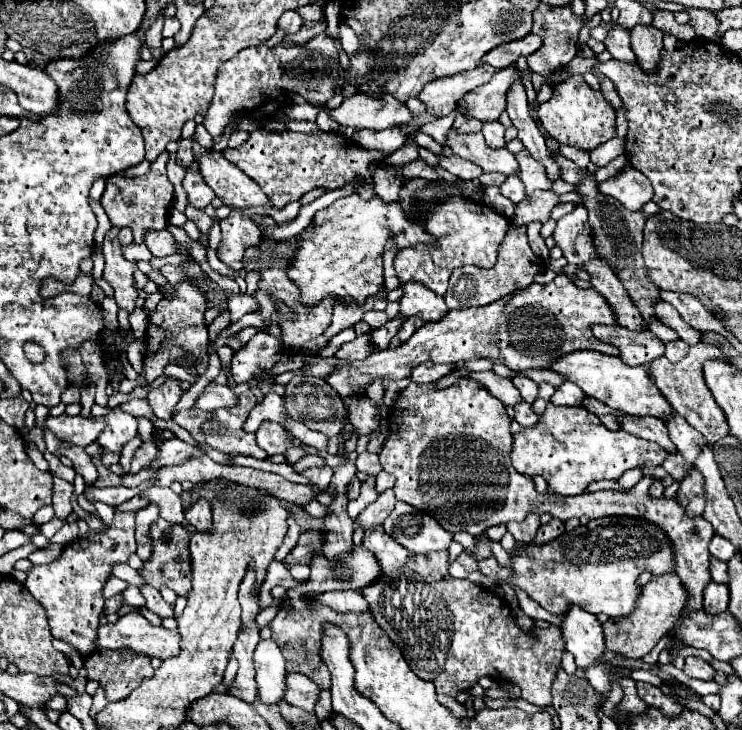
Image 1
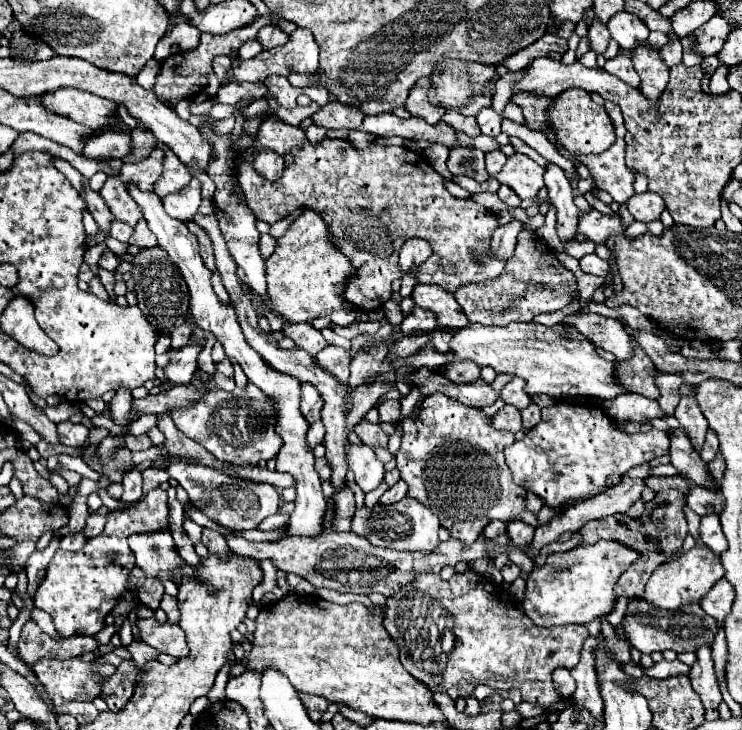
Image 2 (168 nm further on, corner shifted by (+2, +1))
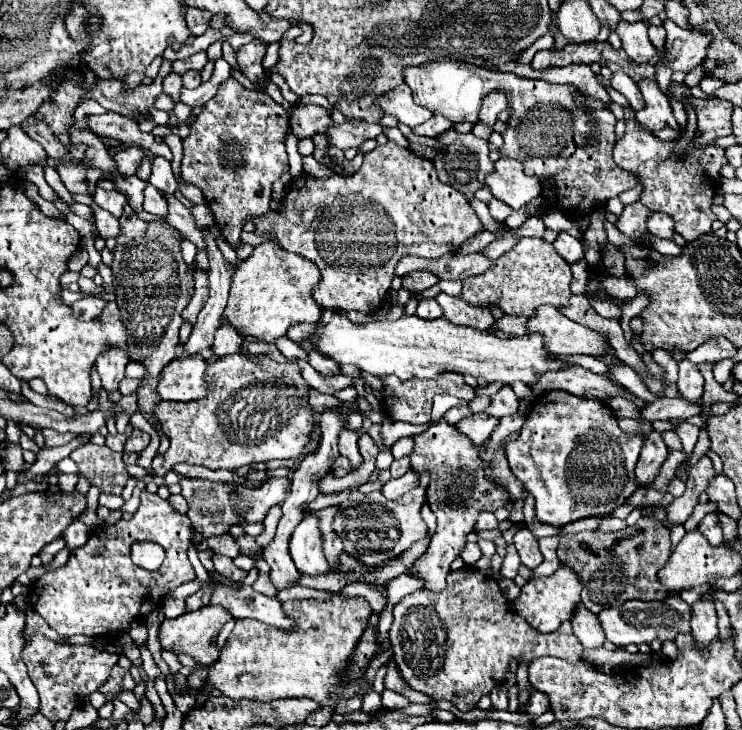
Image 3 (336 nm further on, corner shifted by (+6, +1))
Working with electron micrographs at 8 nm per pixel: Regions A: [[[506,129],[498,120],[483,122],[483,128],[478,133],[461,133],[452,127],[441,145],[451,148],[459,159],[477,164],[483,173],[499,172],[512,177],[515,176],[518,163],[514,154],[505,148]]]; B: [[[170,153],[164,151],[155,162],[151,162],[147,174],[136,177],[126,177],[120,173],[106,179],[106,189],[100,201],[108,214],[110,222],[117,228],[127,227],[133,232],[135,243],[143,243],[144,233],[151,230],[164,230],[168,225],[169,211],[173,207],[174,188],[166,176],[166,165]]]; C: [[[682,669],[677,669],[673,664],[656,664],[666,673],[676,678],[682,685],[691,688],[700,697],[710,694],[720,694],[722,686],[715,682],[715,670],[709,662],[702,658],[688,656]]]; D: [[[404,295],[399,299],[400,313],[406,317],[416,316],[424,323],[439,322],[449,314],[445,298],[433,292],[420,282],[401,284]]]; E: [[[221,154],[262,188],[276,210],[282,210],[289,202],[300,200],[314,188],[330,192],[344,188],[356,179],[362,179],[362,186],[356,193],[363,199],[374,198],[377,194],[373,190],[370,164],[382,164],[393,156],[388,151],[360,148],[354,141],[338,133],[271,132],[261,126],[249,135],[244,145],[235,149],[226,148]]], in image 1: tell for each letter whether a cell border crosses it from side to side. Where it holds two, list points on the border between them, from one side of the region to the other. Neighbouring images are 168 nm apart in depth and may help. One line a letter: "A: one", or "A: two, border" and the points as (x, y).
A: two, border (481, 131), (484, 140), (493, 148), (504, 147)
B: one
C: two, border (682, 671), (690, 677), (698, 677), (702, 680), (712, 679)
D: one
E: one

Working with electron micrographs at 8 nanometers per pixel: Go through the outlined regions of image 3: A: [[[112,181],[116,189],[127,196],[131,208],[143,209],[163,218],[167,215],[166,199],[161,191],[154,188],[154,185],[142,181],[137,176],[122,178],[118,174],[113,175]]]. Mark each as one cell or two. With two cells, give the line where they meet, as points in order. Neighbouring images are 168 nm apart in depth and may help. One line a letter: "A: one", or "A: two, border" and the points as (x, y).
A: two, border (147, 182), (142, 190), (141, 206), (143, 208)

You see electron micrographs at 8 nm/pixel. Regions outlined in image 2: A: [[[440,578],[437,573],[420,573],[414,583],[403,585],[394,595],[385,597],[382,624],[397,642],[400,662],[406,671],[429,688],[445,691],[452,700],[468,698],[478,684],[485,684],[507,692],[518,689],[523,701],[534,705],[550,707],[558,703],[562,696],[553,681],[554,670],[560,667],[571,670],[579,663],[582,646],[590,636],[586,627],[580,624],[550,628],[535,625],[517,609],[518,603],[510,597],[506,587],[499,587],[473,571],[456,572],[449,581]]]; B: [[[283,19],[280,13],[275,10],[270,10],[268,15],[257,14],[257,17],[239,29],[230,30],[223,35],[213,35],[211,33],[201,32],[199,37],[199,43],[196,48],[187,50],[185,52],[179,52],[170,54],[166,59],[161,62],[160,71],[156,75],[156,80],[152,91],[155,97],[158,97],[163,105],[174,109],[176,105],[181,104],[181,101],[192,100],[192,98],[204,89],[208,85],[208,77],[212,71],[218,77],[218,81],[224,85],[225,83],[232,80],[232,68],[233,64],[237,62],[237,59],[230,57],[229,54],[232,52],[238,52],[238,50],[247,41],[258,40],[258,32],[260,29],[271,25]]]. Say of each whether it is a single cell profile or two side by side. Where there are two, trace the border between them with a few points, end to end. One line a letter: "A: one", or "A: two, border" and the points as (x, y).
A: one
B: two, border (228, 56), (217, 55), (212, 60), (213, 70)

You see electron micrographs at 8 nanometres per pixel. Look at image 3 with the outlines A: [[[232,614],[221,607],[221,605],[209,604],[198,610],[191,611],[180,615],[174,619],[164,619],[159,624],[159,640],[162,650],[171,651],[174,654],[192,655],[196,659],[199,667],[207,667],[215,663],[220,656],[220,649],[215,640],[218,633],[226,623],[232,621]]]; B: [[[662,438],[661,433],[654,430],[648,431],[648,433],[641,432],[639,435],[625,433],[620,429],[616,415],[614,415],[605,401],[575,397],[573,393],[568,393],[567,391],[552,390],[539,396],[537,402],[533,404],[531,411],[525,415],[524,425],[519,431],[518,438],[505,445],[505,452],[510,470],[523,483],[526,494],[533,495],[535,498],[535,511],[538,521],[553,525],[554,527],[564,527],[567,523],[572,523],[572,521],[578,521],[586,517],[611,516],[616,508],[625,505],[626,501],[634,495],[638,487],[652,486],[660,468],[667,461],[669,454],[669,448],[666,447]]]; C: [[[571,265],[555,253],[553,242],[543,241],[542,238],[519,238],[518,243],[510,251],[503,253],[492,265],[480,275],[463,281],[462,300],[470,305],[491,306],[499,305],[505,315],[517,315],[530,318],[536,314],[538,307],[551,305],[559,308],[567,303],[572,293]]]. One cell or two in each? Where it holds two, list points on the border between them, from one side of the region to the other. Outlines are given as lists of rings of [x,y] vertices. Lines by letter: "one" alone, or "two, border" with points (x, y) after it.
A: one
B: two, border (638, 436), (641, 438), (642, 444), (634, 467), (634, 476), (639, 486)
C: one

